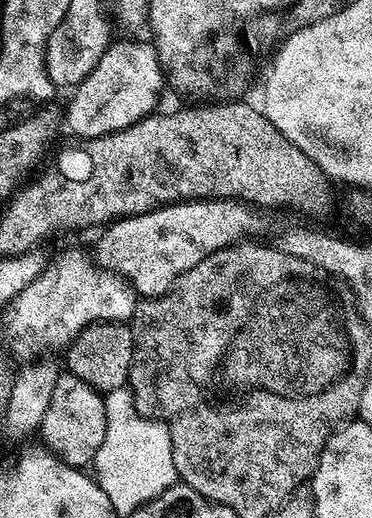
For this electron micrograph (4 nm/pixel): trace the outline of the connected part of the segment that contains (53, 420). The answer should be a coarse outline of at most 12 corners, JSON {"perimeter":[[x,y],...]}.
{"perimeter":[[61,372],[43,448],[91,466],[106,439],[104,397]]}

